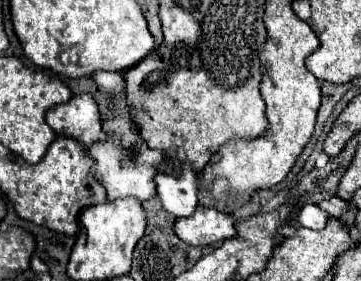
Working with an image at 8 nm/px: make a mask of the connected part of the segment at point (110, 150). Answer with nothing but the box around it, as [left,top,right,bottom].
[88,104,164,202]

